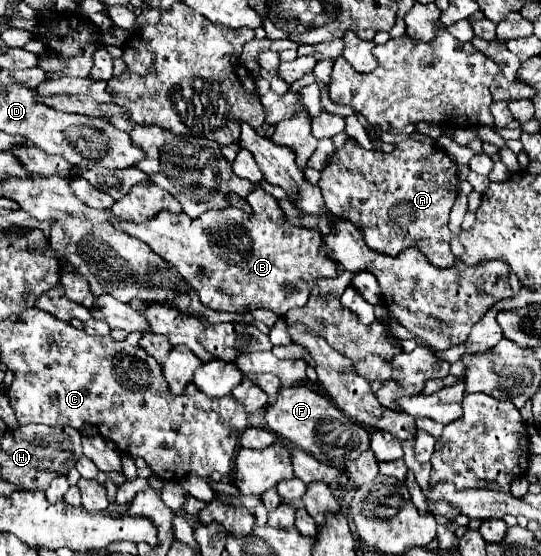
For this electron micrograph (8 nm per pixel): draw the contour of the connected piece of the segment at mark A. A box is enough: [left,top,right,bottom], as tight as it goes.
[319,138,457,268]

